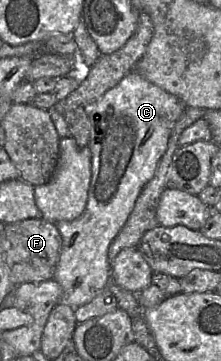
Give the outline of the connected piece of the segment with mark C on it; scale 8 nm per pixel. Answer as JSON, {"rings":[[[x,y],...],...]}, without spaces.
{"rings":[[[131,71],[99,100],[85,107],[90,121],[88,147],[91,151],[91,180],[83,213],[71,221],[55,223],[62,244],[52,280],[62,288],[59,304],[78,308],[106,289],[111,281],[111,263],[108,249],[126,223],[144,186],[152,179],[164,155],[176,121],[186,105],[174,95],[148,81],[138,71]]]}

